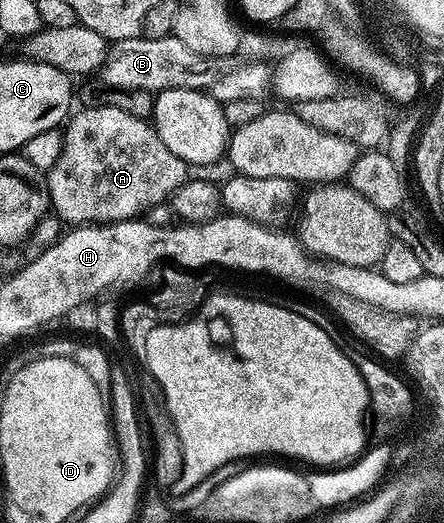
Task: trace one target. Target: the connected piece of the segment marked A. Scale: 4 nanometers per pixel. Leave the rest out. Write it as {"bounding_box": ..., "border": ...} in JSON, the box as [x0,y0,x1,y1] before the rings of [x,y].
{"bounding_box":[45,106,189,224],"border":[[[83,106],[70,115],[66,123],[63,148],[57,164],[46,171],[45,185],[50,198],[50,209],[67,224],[102,224],[129,222],[138,219],[153,205],[164,204],[171,193],[189,177],[189,167],[181,156],[173,156],[157,136],[148,119],[129,116],[121,108]]]}

